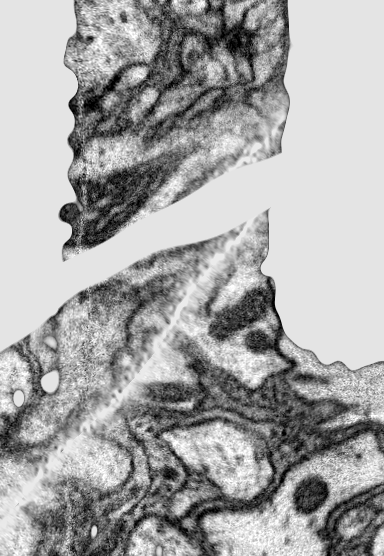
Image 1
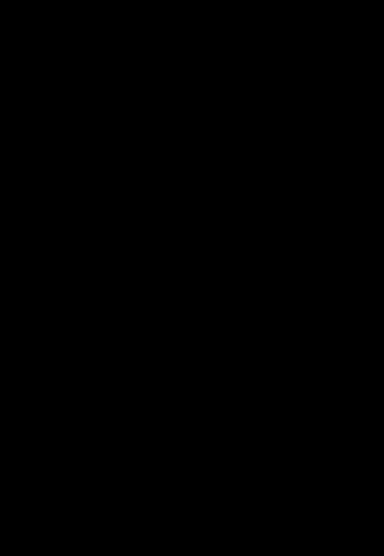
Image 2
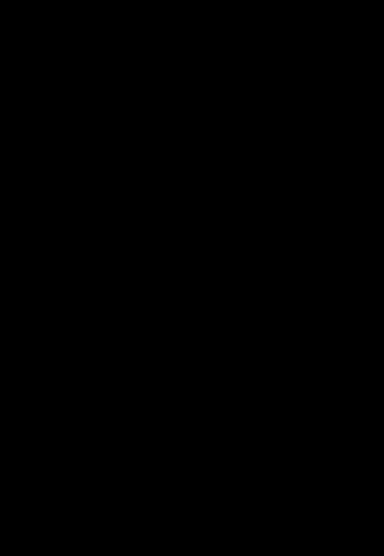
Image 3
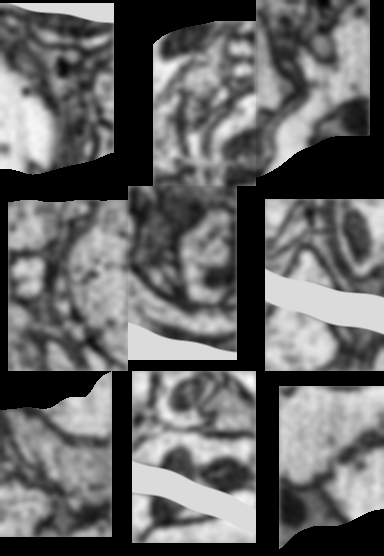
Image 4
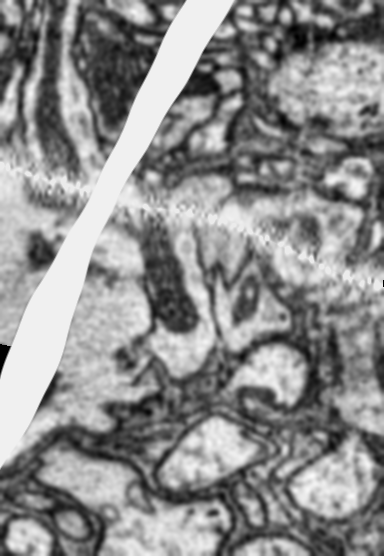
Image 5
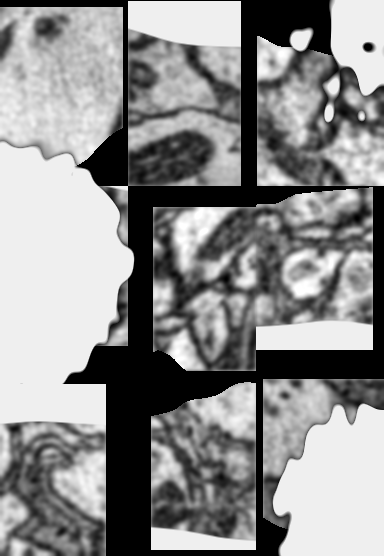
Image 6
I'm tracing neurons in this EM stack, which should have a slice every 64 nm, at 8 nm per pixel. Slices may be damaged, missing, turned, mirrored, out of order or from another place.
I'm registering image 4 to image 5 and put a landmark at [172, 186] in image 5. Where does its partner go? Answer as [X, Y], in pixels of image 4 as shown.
[138, 246]

